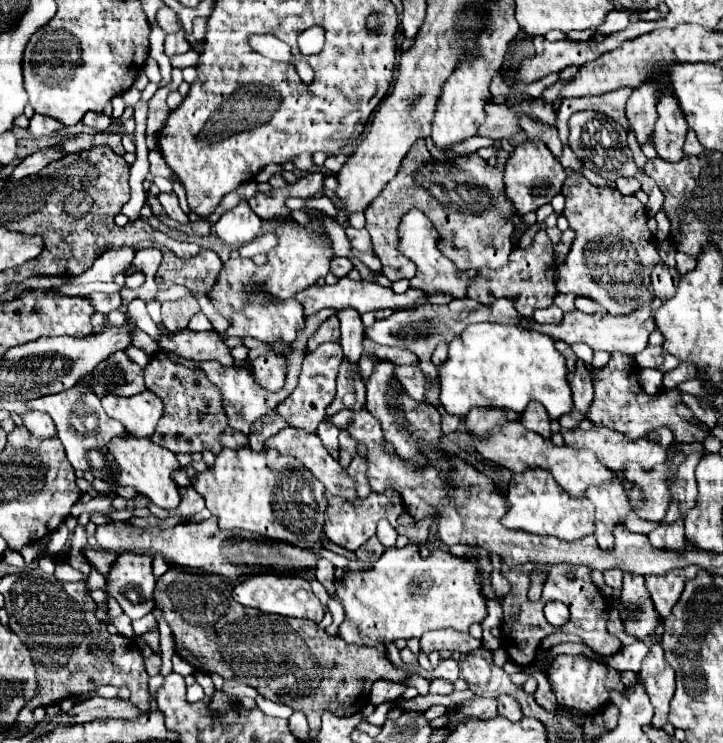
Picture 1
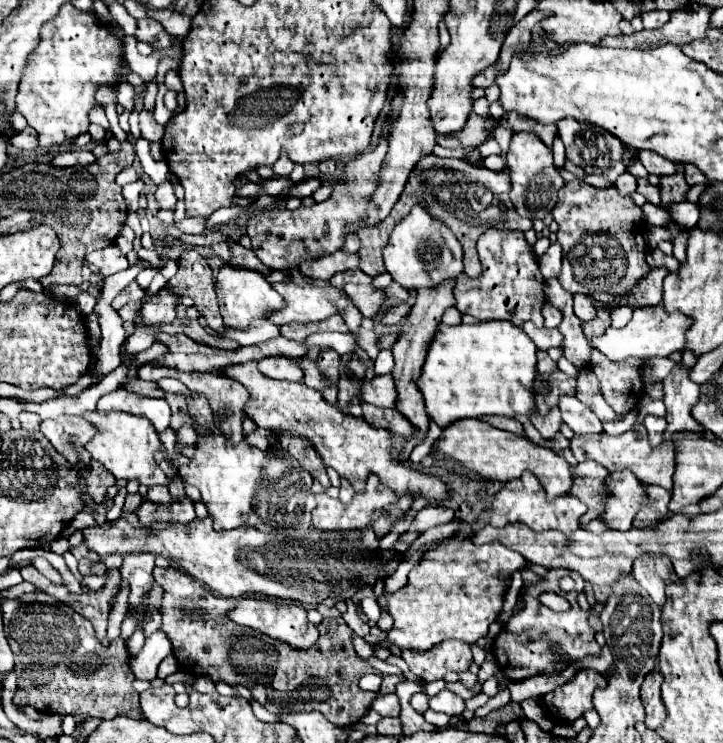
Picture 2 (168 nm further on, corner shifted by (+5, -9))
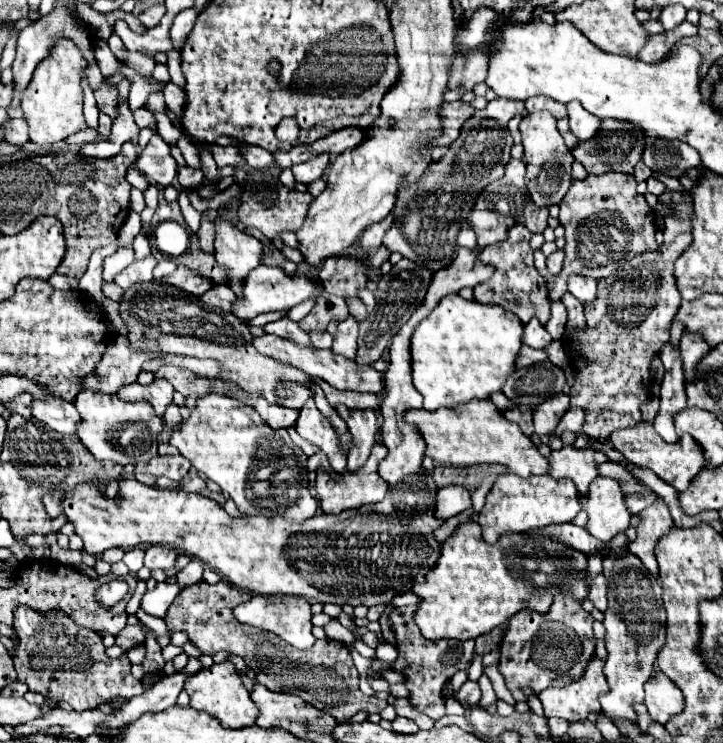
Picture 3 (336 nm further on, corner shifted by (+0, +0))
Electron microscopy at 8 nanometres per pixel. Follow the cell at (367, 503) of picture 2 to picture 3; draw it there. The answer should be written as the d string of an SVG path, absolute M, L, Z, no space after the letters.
M377 443L371 451L371 457L367 459L365 467L357 473L345 473L345 477L341 481L335 481L331 479L323 469L317 469L317 481L315 481L315 489L317 489L317 495L321 497L321 503L319 507L323 509L323 513L329 513L329 515L339 515L347 509L353 509L353 507L361 507L365 503L377 503L385 497L385 491L387 491L387 481L381 479L379 475L379 463L385 459L387 455L387 449Z

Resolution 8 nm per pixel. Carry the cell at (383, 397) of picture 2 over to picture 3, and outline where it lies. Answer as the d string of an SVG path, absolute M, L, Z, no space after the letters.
M277 335L255 337L253 343L255 343L255 349L261 351L261 353L265 353L267 357L271 357L271 359L283 363L283 365L293 365L293 367L305 371L305 373L311 375L311 377L319 377L319 379L327 381L329 385L333 385L333 387L337 387L337 389L349 389L349 391L359 391L359 393L365 391L365 393L375 393L375 395L379 395L379 393L385 389L383 373L379 373L379 371L373 369L373 367L363 367L363 369L359 369L359 367L355 365L355 361L349 361L349 359L345 359L345 357L341 357L341 355L335 355L335 353L331 353L331 349L311 351L311 349L307 349L307 347L295 345L295 343L291 343L291 341L287 341L287 339L281 339L281 337L277 337Z

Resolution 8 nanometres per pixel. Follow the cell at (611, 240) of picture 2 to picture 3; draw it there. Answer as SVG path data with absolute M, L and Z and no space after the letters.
M607 172L589 175L585 179L571 181L569 193L559 203L559 221L565 227L565 263L557 277L549 283L549 295L553 299L555 281L567 279L569 275L587 275L587 269L605 265L609 247L619 247L619 251L631 251L631 255L641 255L645 251L655 251L655 211L647 205L645 197L635 191L635 177L627 173Z

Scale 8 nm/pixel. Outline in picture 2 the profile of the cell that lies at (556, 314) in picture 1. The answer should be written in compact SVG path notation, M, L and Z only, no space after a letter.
M526 322L522 328L532 338L532 342L538 346L538 350L548 350L548 348L554 348L554 346L562 344L562 334L556 328L554 330L536 328L532 322Z

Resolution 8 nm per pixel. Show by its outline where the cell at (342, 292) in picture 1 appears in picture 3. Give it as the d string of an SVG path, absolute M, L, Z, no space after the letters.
M259 265L257 269L253 269L249 273L249 277L245 279L245 287L243 287L243 295L233 303L233 315L237 315L239 319L253 319L261 313L269 313L269 311L283 311L283 309L291 309L299 303L303 303L309 297L319 297L323 293L319 281L313 281L311 277L303 275L303 273L285 273L281 267L267 267L267 265Z

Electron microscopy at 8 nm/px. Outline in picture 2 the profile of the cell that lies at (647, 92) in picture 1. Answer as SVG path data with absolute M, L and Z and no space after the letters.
M642 150L638 154L640 162L644 164L644 168L650 172L650 174L656 174L656 176L666 176L666 174L674 174L676 168L674 168L674 162L666 160L664 156L652 152L652 150Z

